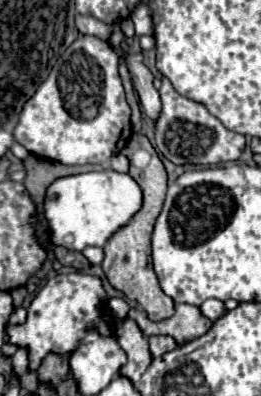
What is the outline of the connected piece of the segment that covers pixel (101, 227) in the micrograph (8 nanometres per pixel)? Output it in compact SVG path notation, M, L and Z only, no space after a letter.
M115 170L89 172L59 178L49 186L45 196L45 218L51 226L53 244L81 252L85 246L103 246L139 212L141 204L141 188L129 174L119 174Z

